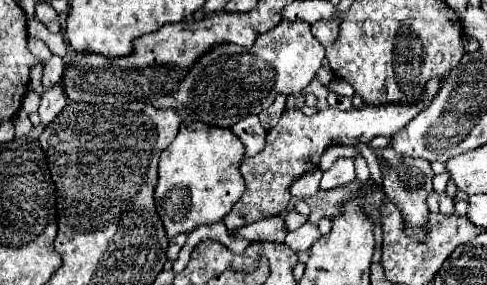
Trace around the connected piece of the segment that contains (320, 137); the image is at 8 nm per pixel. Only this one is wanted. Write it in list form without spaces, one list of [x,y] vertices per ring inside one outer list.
[[[430,79],[426,83],[426,91],[422,99],[416,105],[380,105],[380,107],[370,107],[364,105],[360,111],[350,109],[350,111],[340,111],[340,109],[324,109],[312,117],[304,115],[300,109],[286,109],[280,117],[280,121],[268,131],[266,137],[266,147],[262,153],[254,157],[244,157],[240,165],[240,173],[246,181],[246,191],[242,199],[232,207],[232,211],[226,215],[224,225],[228,233],[234,233],[236,229],[254,223],[258,219],[282,215],[288,209],[290,203],[290,185],[302,177],[302,169],[314,169],[320,165],[320,159],[326,149],[332,145],[354,145],[354,143],[368,143],[378,135],[394,135],[414,115],[424,111],[432,97],[438,93],[440,81]]]

